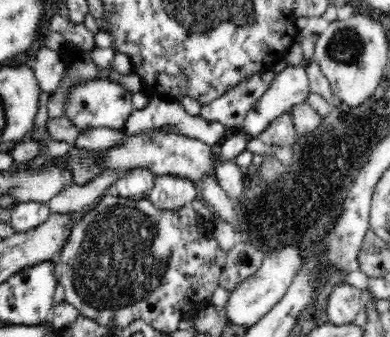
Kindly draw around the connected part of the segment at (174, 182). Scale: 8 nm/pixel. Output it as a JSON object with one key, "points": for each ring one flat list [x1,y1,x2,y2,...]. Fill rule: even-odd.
{"points":[[172,175,156,176,155,187,151,189,147,199,159,209,163,211,177,211,181,207,189,205,195,198,199,197,199,191,196,187,186,179,173,177]]}

